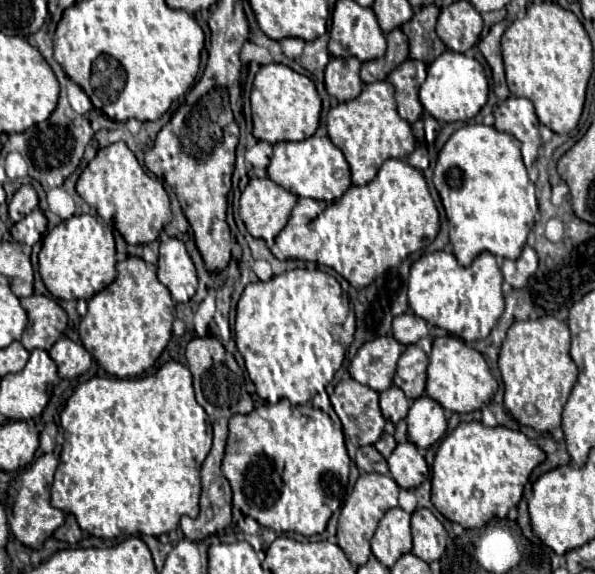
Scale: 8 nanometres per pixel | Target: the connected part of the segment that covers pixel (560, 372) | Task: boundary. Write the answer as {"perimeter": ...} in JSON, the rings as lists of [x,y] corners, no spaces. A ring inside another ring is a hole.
{"perimeter":[[[555,317],[537,321],[515,321],[499,351],[499,371],[505,383],[505,409],[519,425],[537,431],[553,431],[561,427],[561,413],[577,383],[579,369],[569,357],[569,327]]]}

